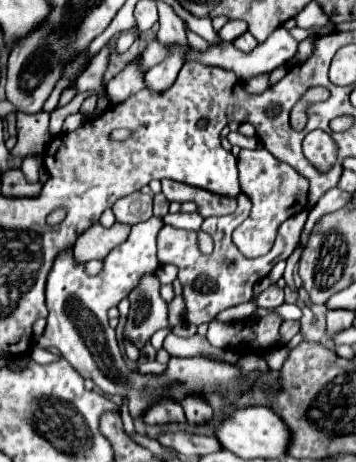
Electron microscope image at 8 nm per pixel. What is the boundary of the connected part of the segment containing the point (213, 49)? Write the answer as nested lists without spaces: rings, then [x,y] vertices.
[[[278,27],[262,45],[258,45],[258,47],[256,47],[254,51],[250,51],[250,53],[238,51],[236,47],[232,47],[230,41],[220,41],[220,43],[216,43],[216,45],[208,45],[206,51],[194,51],[192,47],[188,47],[188,51],[186,51],[186,55],[184,55],[184,61],[198,61],[198,63],[204,63],[204,65],[208,65],[208,67],[222,67],[222,69],[234,71],[238,79],[248,81],[250,77],[256,77],[256,75],[260,75],[260,73],[270,73],[270,71],[274,71],[278,65],[284,65],[290,57],[294,57],[296,47],[298,47],[298,41],[294,41],[284,27]]]

